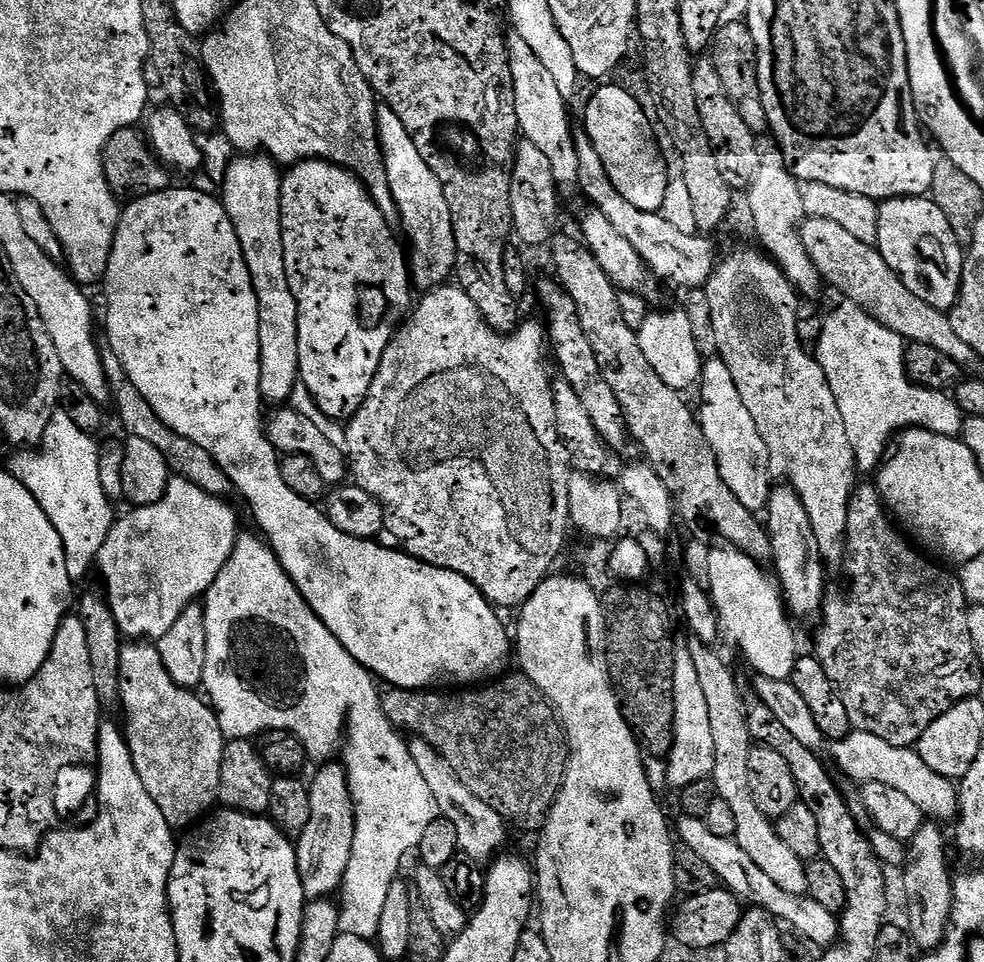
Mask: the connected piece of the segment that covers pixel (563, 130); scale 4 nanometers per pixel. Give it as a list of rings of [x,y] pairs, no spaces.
[[[514,30],[507,33],[508,57],[510,58],[510,78],[514,78],[514,110],[518,110],[519,135],[525,140],[534,142],[542,154],[546,154],[546,159],[550,161],[550,170],[554,170],[554,178],[561,189],[579,185],[578,178],[578,150],[576,149],[576,132],[572,128],[572,120],[568,117],[569,101],[562,98],[558,91],[558,86],[554,78],[546,70],[546,66],[541,62],[534,50],[521,38]]]

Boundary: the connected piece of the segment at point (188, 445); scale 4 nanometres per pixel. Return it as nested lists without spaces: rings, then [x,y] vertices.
[[[111,350],[105,351],[103,358],[108,389],[112,391],[111,403],[116,404],[116,412],[120,415],[121,426],[129,428],[127,431],[131,435],[146,438],[146,442],[158,446],[158,450],[162,450],[162,458],[166,458],[169,469],[173,473],[194,482],[196,486],[206,490],[212,496],[227,497],[229,495],[227,492],[231,493],[233,487],[230,478],[220,468],[220,464],[214,462],[214,458],[210,458],[210,454],[206,454],[206,450],[202,450],[202,446],[194,446],[194,442],[190,442],[190,438],[182,438],[182,434],[174,434],[174,430],[170,430],[160,421],[158,414],[154,414],[154,410],[150,410],[150,402],[146,402],[146,398],[142,398],[142,394],[138,394],[138,390],[134,390],[134,382],[130,382],[130,378],[126,378],[126,370],[122,370],[122,362],[118,362],[118,358]]]

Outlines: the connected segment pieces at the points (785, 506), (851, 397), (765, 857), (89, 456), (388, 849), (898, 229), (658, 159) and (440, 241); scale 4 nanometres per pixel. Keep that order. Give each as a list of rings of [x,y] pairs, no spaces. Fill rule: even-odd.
[[[773,487],[766,509],[766,527],[772,547],[771,561],[776,564],[775,575],[782,581],[788,610],[797,621],[808,620],[811,616],[819,617],[826,599],[824,593],[826,565],[818,550],[818,538],[814,538],[814,526],[810,526],[810,514],[806,514],[802,498],[798,498],[792,487]]]
[[[844,302],[841,305],[841,308],[824,316],[824,329],[814,355],[826,374],[826,382],[830,382],[830,394],[834,394],[834,402],[838,402],[838,410],[846,426],[846,438],[850,438],[850,450],[854,450],[857,469],[861,473],[875,473],[889,451],[890,441],[905,428],[925,428],[934,434],[959,437],[964,431],[964,413],[948,392],[935,392],[912,383],[912,379],[906,374],[906,342],[901,336],[882,326],[882,322],[878,322],[855,304]]]
[[[693,639],[687,645],[688,652],[694,658],[694,670],[702,682],[702,691],[706,697],[706,706],[710,710],[710,734],[714,738],[714,770],[711,774],[712,784],[719,799],[724,800],[734,813],[736,823],[735,840],[742,850],[779,888],[786,894],[807,896],[805,861],[790,850],[786,842],[776,832],[773,817],[762,814],[750,794],[750,750],[754,746],[748,716],[744,712],[745,693],[736,685],[736,676],[728,669],[728,664],[715,651],[715,647]]]
[[[57,410],[35,450],[13,452],[16,453],[12,461],[6,464],[8,471],[24,483],[26,490],[34,494],[38,506],[46,510],[46,518],[50,518],[54,530],[58,530],[58,538],[62,538],[66,568],[70,570],[73,581],[80,582],[88,571],[93,571],[102,542],[114,523],[113,501],[109,500],[106,490],[102,490],[102,478],[98,478],[100,449],[97,441],[78,430],[65,412]]]
[[[237,535],[232,557],[226,562],[226,566],[222,566],[218,578],[212,583],[212,587],[206,593],[206,603],[204,604],[204,621],[207,628],[206,670],[204,671],[202,688],[203,691],[208,691],[209,697],[207,696],[207,699],[210,701],[211,707],[218,718],[225,741],[247,740],[261,732],[267,732],[269,728],[281,728],[297,736],[302,742],[302,746],[306,746],[309,757],[316,762],[327,761],[331,757],[328,755],[339,746],[340,735],[344,732],[344,723],[348,720],[348,712],[352,712],[352,725],[348,728],[348,741],[344,744],[342,763],[345,772],[348,774],[348,789],[352,795],[354,810],[356,811],[356,829],[354,830],[354,850],[350,854],[350,866],[346,866],[344,885],[341,886],[338,893],[340,930],[345,936],[375,941],[378,934],[378,925],[382,918],[382,910],[386,906],[386,894],[390,891],[390,886],[401,875],[400,863],[403,862],[404,855],[407,852],[415,853],[419,849],[422,842],[422,833],[425,832],[426,826],[430,826],[430,822],[438,819],[438,809],[434,802],[434,794],[430,794],[430,786],[426,786],[425,780],[422,779],[422,770],[418,770],[418,766],[414,766],[405,737],[397,729],[393,728],[390,721],[386,718],[386,714],[380,705],[382,692],[381,689],[376,689],[377,681],[372,673],[367,668],[362,667],[344,649],[342,642],[338,642],[338,638],[334,638],[334,634],[330,634],[328,627],[316,617],[312,607],[302,598],[302,594],[297,590],[295,582],[284,573],[284,568],[276,557],[276,553],[268,547],[267,543],[259,535],[256,536]]]
[[[900,197],[880,204],[876,247],[896,274],[922,301],[940,311],[951,311],[960,295],[966,259],[946,215],[931,197]]]
[[[612,82],[601,83],[597,87],[601,88],[589,98],[584,108],[583,131],[594,142],[594,150],[598,150],[598,158],[602,158],[602,166],[606,166],[606,174],[610,174],[610,182],[614,182],[618,194],[638,210],[659,212],[666,199],[670,173],[656,141],[657,129],[650,116],[648,121],[643,106],[626,89],[608,83]]]
[[[377,107],[376,121],[378,122],[378,136],[384,154],[384,165],[390,182],[390,190],[394,194],[396,202],[398,220],[399,223],[404,223],[404,232],[408,235],[409,242],[412,243],[412,252],[410,248],[411,283],[420,290],[439,288],[447,281],[444,280],[447,276],[453,275],[456,266],[454,222],[450,214],[450,206],[446,202],[446,194],[442,194],[442,182],[438,182],[434,170],[430,170],[430,166],[426,166],[426,158],[422,158],[422,153],[418,151],[418,146],[410,134],[410,130],[406,130],[406,126],[402,126],[402,118],[398,118],[398,114],[394,114],[392,108]]]

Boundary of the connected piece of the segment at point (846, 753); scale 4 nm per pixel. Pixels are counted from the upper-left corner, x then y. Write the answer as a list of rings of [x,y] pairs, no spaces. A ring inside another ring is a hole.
[[[855,730],[848,733],[846,738],[831,741],[831,763],[841,768],[852,780],[857,780],[860,786],[882,782],[882,786],[891,786],[898,790],[918,806],[925,817],[936,822],[944,820],[955,821],[960,811],[960,789],[953,781],[947,780],[942,774],[934,774],[926,762],[916,753],[915,747],[903,748],[890,746],[875,734],[866,734]]]

